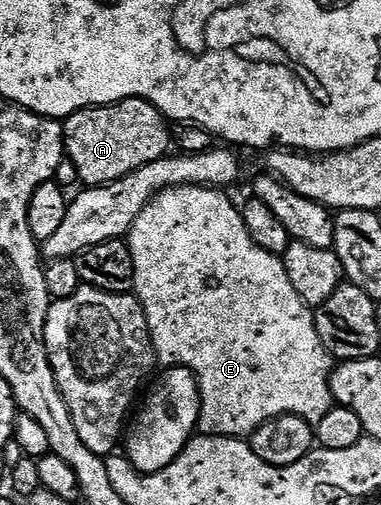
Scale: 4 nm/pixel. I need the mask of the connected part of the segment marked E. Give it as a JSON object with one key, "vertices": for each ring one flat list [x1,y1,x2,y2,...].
{"vertices":[[180,185,160,191,136,215,136,223,128,234,128,244,132,251,134,264,133,296,138,298,144,315,148,319,150,338,159,362,166,367,181,367,190,369,198,379,198,393,202,397,202,410,198,416,197,432,208,437,237,437,249,438,265,421,274,417,282,417,285,413,303,417,305,421,316,423,335,404,334,396,330,393,330,375,332,358,324,347,320,335,316,331,314,309,307,305,304,299,292,287,292,279,288,279,285,260,279,254,264,251,248,235,248,227,244,227,241,208,230,202,229,192,209,185]]}

